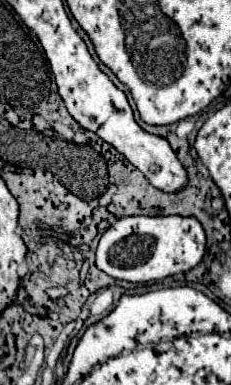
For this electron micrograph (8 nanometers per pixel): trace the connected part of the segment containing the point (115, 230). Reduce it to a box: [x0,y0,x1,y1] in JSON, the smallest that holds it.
[96,217,206,284]

